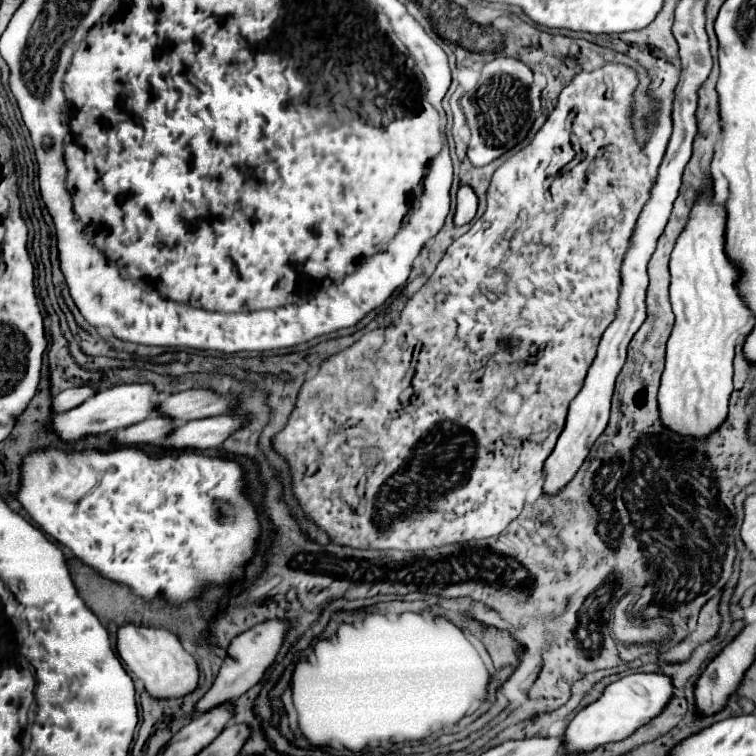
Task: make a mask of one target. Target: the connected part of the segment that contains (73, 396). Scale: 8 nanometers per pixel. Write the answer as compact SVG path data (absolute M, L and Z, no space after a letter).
M74 387L74 389L66 389L66 391L58 393L58 395L54 395L54 401L52 401L54 413L64 413L68 409L74 409L74 407L78 407L80 403L84 403L86 399L90 399L96 393L98 393L98 389L94 389L94 387Z

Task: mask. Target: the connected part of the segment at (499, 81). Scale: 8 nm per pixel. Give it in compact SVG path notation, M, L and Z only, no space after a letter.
M496 57L482 67L476 93L466 93L460 99L460 107L472 133L468 159L472 165L488 165L528 135L540 113L540 89L534 83L532 71L522 61L514 57Z

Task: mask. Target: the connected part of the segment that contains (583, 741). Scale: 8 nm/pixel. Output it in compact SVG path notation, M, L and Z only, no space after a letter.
M630 673L610 683L596 701L592 701L590 705L582 707L576 713L564 735L564 751L588 753L598 745L626 739L640 725L656 717L664 709L672 693L674 693L672 681L666 675L656 675L656 673Z

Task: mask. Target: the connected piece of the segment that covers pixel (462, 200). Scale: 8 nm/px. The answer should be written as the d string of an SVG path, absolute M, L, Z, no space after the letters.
M460 187L458 189L458 199L456 199L456 213L454 213L454 225L466 225L478 209L478 197L470 187Z

